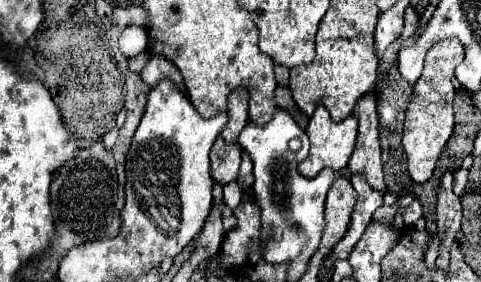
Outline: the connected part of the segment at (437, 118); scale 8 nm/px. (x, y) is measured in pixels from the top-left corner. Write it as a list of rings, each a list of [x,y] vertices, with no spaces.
[[[453,37],[453,39],[441,39],[435,43],[425,57],[425,67],[423,75],[419,81],[413,85],[413,97],[409,101],[409,107],[405,111],[405,129],[403,129],[403,149],[407,153],[407,171],[417,183],[429,181],[433,175],[433,169],[447,147],[447,141],[453,133],[453,95],[455,87],[451,83],[455,67],[463,59],[463,45]]]

